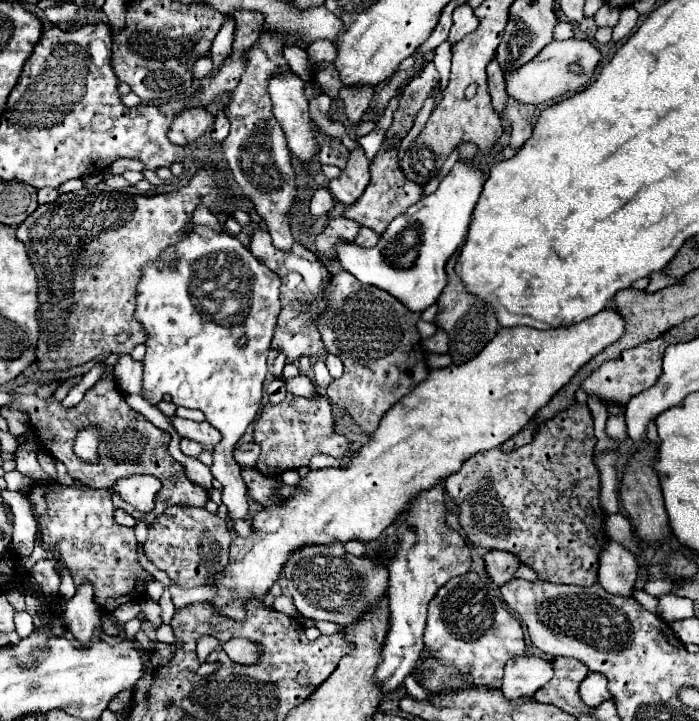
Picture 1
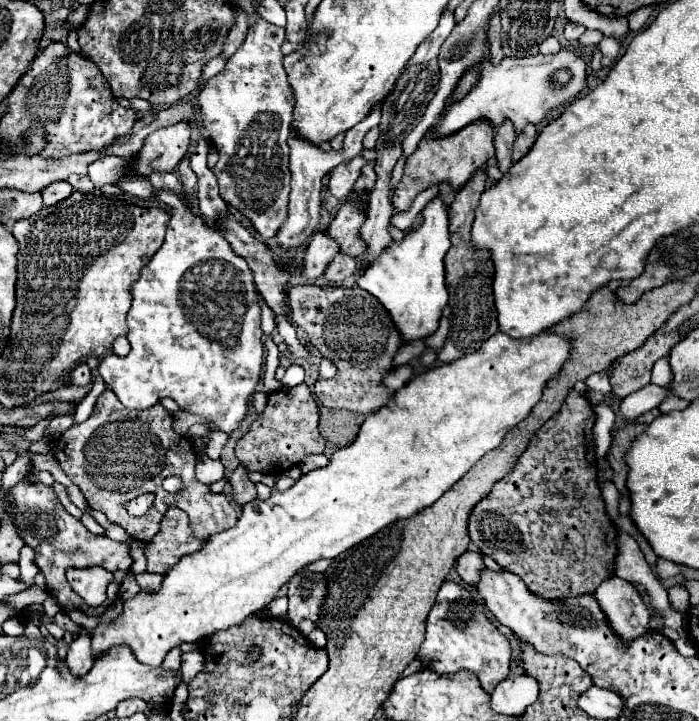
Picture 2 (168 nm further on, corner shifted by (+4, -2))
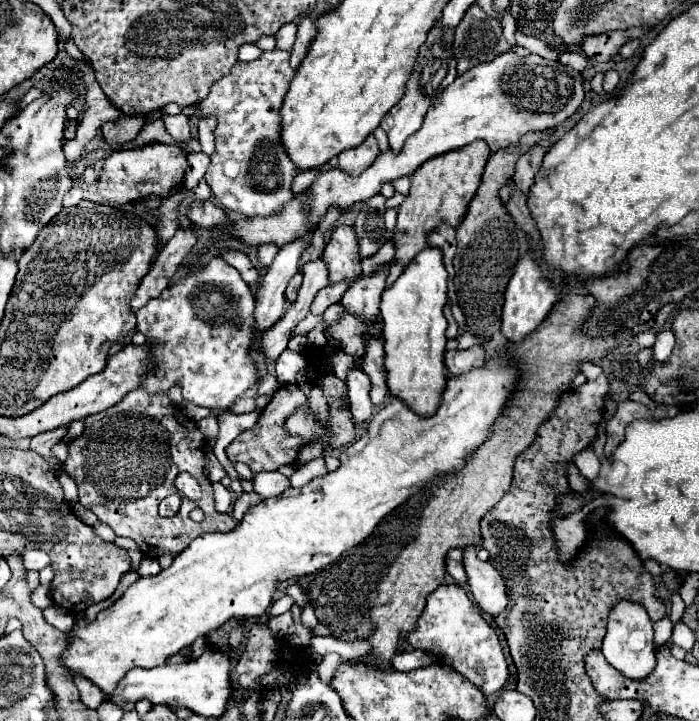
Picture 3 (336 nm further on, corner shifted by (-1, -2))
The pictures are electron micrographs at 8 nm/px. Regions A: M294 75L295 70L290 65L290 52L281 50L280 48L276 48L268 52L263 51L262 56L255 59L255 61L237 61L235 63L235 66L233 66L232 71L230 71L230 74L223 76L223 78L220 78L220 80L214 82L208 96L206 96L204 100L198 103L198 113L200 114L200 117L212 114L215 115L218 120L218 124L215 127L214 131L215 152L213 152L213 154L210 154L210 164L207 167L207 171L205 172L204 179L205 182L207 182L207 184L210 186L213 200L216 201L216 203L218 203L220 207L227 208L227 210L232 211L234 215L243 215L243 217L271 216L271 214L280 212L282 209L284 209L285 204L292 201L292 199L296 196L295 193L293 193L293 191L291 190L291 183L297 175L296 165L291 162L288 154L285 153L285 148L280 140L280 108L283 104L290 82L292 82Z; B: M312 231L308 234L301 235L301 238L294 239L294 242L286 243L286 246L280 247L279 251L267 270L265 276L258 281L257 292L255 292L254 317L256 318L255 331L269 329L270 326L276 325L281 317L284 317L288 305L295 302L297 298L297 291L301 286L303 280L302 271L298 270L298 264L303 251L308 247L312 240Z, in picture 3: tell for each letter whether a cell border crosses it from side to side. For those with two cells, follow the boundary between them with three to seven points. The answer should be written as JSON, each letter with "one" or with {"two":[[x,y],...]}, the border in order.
{"A":"one","B":{"two":[[298,270],[290,278],[284,289],[284,298],[289,303]]}}

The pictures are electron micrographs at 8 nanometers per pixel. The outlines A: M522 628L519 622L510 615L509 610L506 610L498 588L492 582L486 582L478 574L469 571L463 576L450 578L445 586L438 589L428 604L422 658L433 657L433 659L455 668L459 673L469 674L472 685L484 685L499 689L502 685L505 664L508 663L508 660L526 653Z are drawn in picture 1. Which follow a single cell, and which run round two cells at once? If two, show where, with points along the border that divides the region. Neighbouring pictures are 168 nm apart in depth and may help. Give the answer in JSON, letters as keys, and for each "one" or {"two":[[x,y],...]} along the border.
{"A":"one"}

